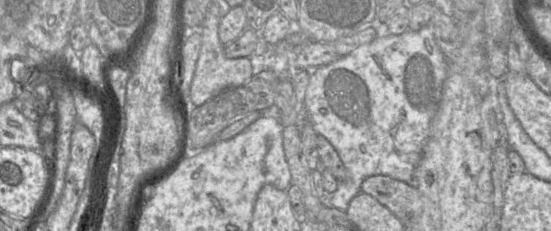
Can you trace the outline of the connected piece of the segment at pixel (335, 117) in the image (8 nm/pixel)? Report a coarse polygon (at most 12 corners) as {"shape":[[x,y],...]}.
{"shape":[[432,26],[311,71],[306,118],[348,171],[411,183],[449,63]]}

